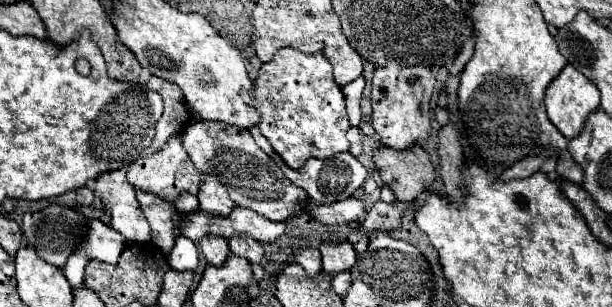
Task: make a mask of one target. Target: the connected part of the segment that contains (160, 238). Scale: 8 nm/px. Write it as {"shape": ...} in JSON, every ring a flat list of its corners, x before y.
{"shape":[[136,190,136,198,152,228,152,242,160,250,170,252,174,246,174,214,176,214,174,204,160,198,158,194,142,190]]}

